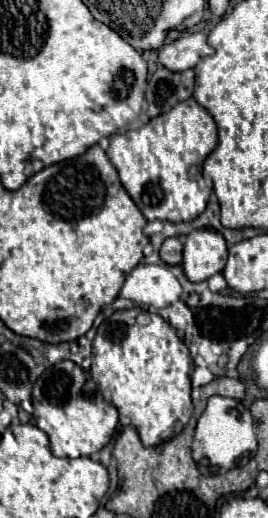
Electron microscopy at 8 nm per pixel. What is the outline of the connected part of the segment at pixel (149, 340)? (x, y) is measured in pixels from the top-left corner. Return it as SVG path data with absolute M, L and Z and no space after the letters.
M141 308L117 310L99 328L92 343L90 375L101 394L119 412L119 424L133 424L145 446L173 438L175 426L185 426L191 414L193 360L185 342L167 320Z

